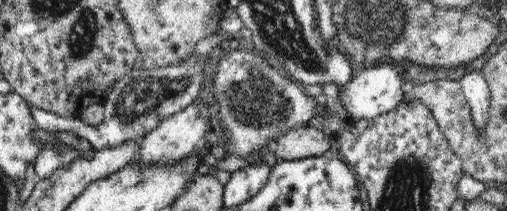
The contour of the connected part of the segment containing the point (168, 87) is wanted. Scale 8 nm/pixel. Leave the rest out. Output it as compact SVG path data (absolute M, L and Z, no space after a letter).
M193 53L175 66L131 70L112 87L104 103L104 119L96 128L86 125L79 117L61 117L33 106L31 106L31 115L40 128L48 131L72 131L76 136L87 139L95 150L113 149L129 142L139 143L161 121L195 101L205 81L205 63L209 63L208 56L205 61L204 59L197 61Z

